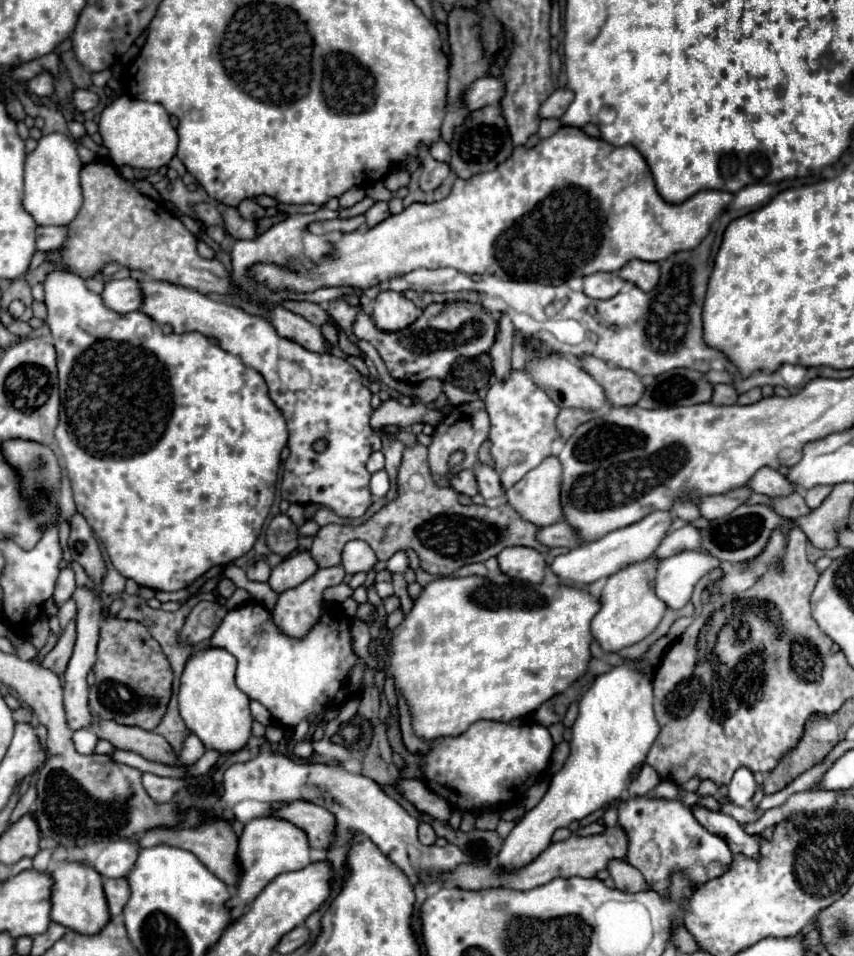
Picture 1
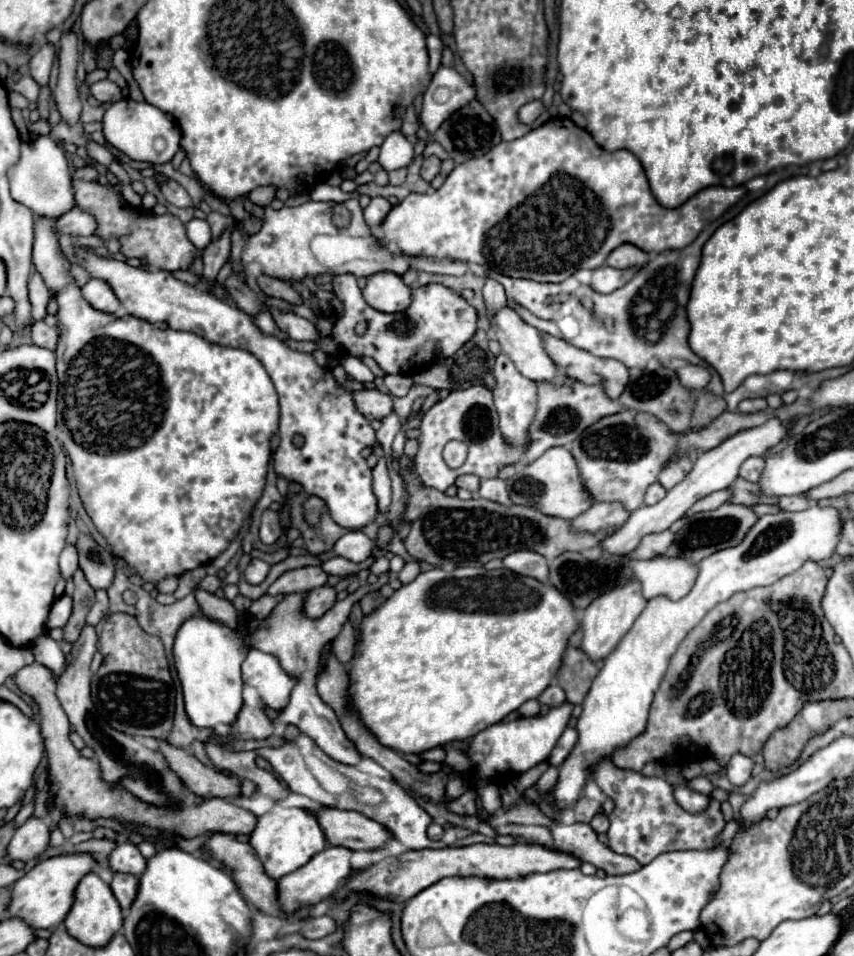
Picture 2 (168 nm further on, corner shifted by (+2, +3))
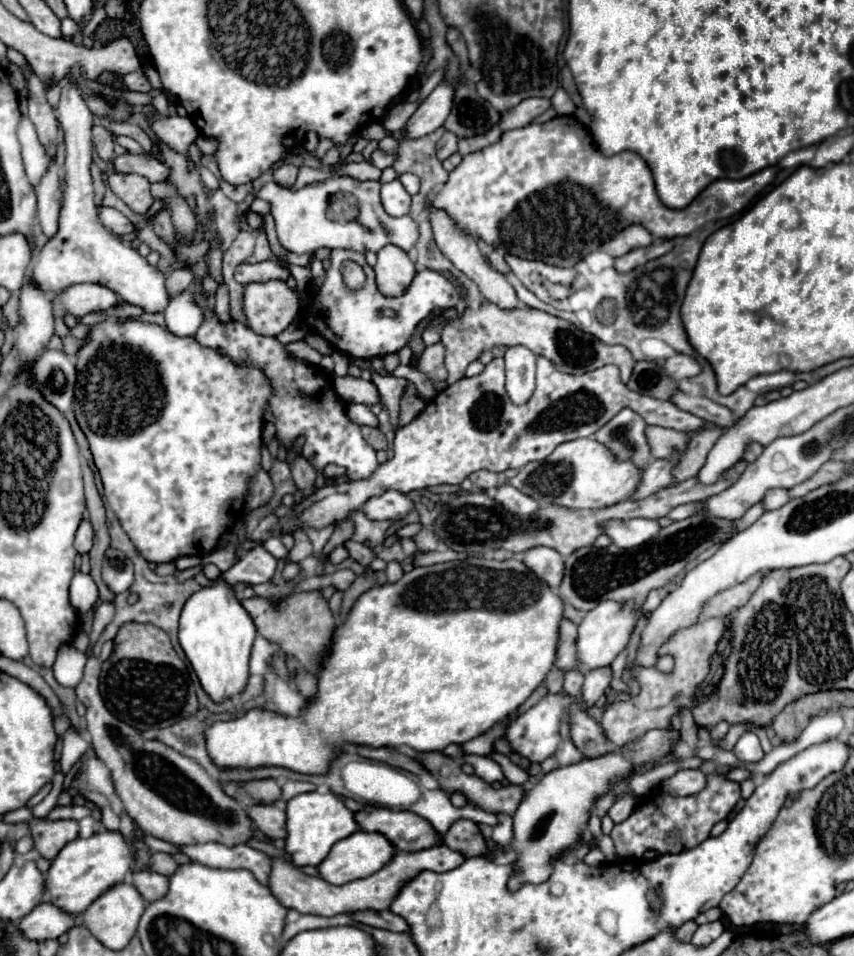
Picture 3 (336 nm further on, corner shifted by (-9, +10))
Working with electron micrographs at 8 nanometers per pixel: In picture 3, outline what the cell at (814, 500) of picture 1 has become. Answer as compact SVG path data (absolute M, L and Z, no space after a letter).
M772 488L762 498L762 506L764 506L764 510L776 510L776 508L784 506L788 500L790 500L788 490L784 490L784 488Z

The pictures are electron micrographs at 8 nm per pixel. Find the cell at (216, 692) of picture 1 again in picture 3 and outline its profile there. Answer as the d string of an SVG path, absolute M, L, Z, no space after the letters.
M222 576L214 578L210 586L194 592L180 614L180 646L190 660L194 672L200 678L202 688L214 702L224 702L232 694L242 692L248 682L248 658L250 648L256 636L254 622L250 614L244 610L236 592L230 584L222 580Z

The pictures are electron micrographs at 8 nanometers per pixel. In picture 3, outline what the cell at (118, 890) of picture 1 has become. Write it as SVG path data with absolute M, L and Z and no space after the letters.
M142 870L142 872L134 874L134 886L146 902L154 902L154 900L166 896L168 878L158 872L152 872L152 870Z

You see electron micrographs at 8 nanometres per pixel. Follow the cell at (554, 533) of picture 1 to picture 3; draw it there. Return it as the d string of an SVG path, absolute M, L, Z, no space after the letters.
M674 452L672 456L662 458L662 460L652 460L652 462L646 466L644 474L642 474L642 480L640 480L638 490L636 490L630 498L632 498L632 500L642 500L642 498L654 494L654 492L660 490L660 488L672 486L674 480L672 480L670 470L672 470L672 466L678 462L678 458L680 458L680 452Z

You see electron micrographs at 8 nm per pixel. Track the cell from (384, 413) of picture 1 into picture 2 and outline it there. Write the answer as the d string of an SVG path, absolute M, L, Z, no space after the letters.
M377 389L373 391L355 391L355 405L367 419L383 419L393 411L393 399L387 393L381 393Z

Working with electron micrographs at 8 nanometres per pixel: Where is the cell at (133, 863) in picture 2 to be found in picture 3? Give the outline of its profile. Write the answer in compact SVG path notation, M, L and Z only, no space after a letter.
M154 852L152 856L152 870L164 876L172 876L178 870L176 860L170 854L162 854L162 852Z

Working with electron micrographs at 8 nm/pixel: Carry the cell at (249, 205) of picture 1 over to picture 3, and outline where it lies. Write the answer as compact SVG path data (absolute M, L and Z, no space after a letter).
M282 164L276 172L274 172L274 180L282 186L292 186L296 182L298 176L298 168L294 164Z

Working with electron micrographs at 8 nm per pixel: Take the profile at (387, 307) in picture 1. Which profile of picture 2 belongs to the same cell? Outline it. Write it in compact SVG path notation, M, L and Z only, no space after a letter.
M377 273L367 279L365 301L381 313L401 313L411 305L411 289L395 273Z

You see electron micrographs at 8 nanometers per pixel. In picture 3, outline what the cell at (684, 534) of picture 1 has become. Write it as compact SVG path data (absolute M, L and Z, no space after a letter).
M632 518L632 520L606 520L600 524L600 528L606 536L610 536L612 544L628 550L654 538L654 534L658 534L660 530L660 524L656 520Z

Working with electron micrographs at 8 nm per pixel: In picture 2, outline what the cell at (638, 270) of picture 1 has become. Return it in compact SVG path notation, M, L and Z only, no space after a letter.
M619 245L619 249L613 249L607 257L605 265L615 269L629 269L629 267L645 267L649 263L649 255L641 249L635 249L635 245Z

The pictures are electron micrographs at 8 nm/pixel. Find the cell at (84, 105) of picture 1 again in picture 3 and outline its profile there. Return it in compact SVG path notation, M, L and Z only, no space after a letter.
M142 72L126 74L126 76L122 76L122 80L124 80L126 88L128 88L128 90L132 90L132 92L150 92L150 90L152 90L152 86L150 86L148 78L146 78Z

